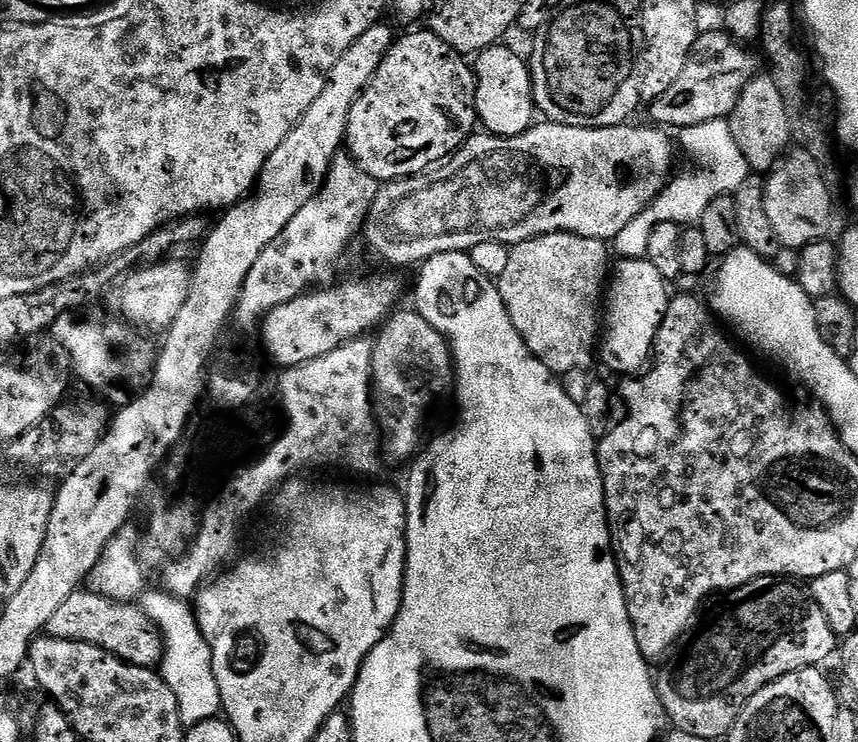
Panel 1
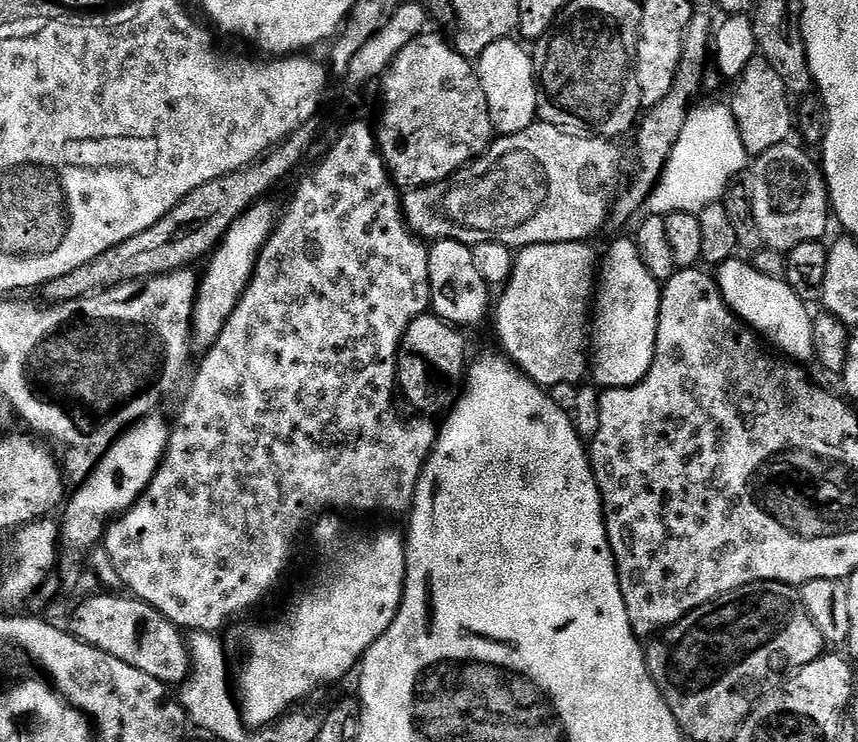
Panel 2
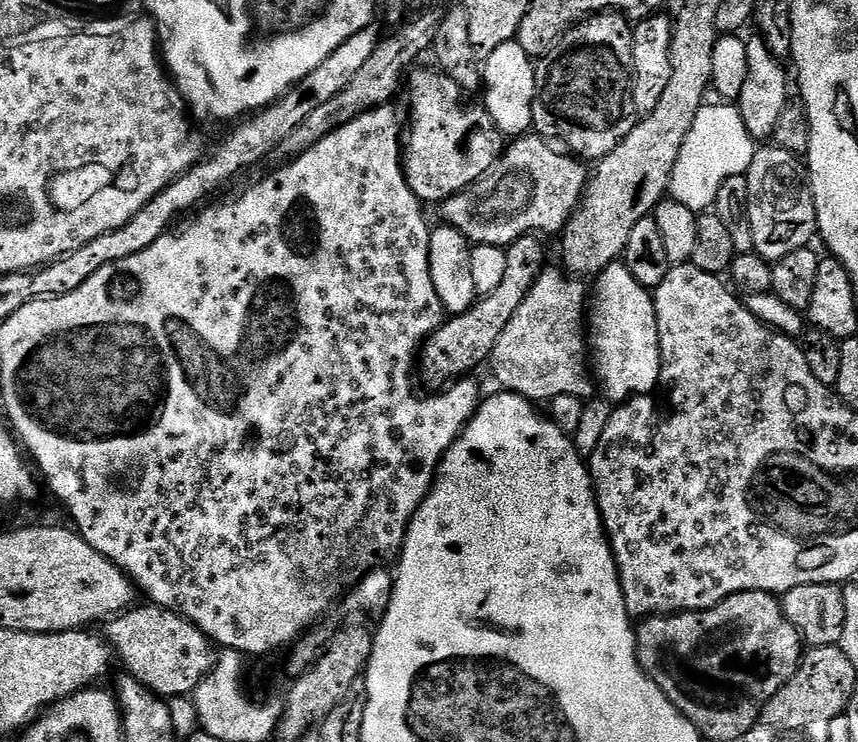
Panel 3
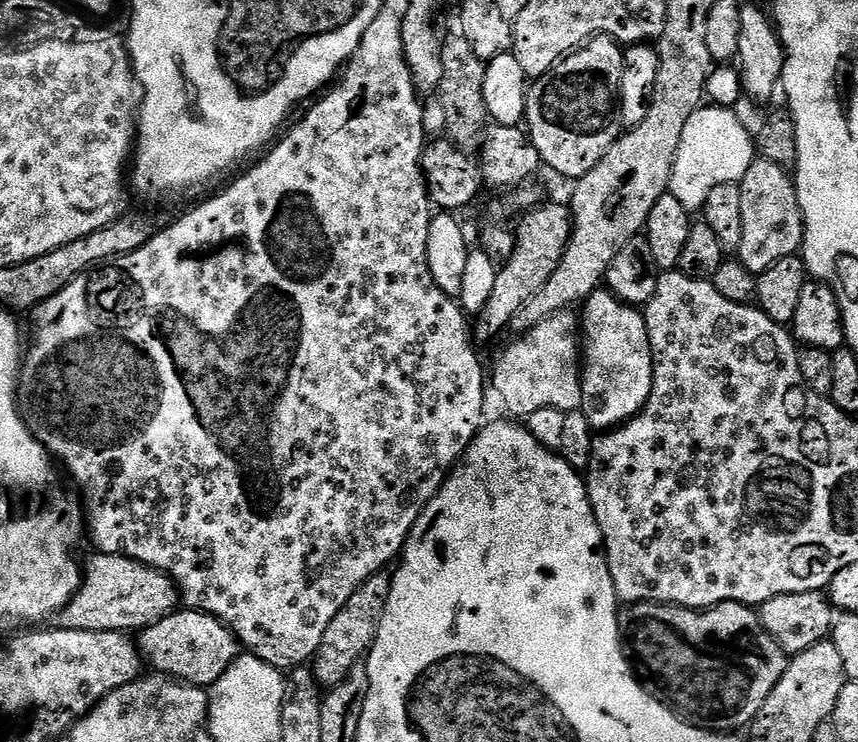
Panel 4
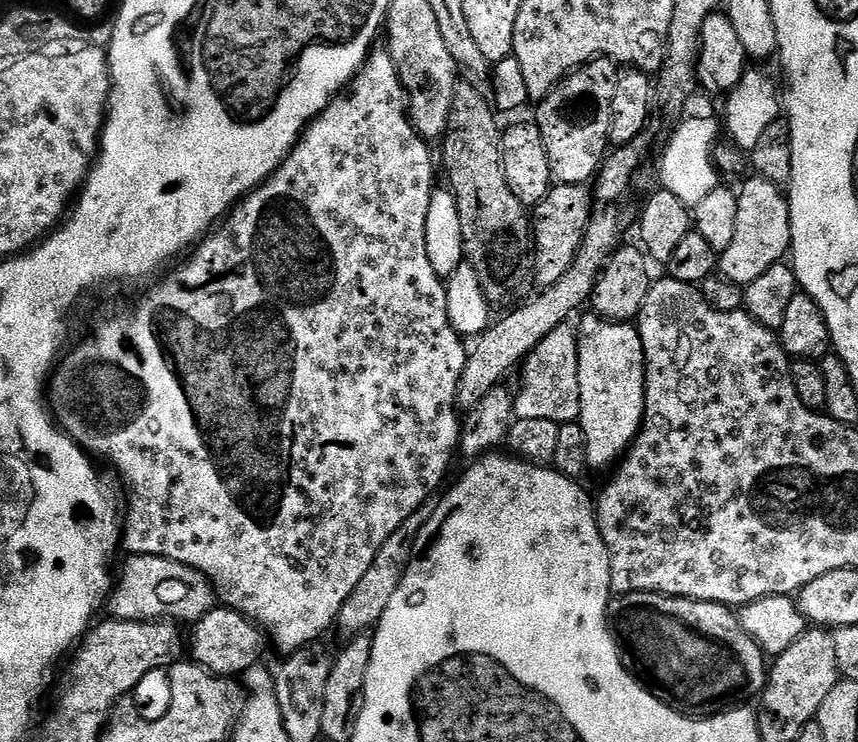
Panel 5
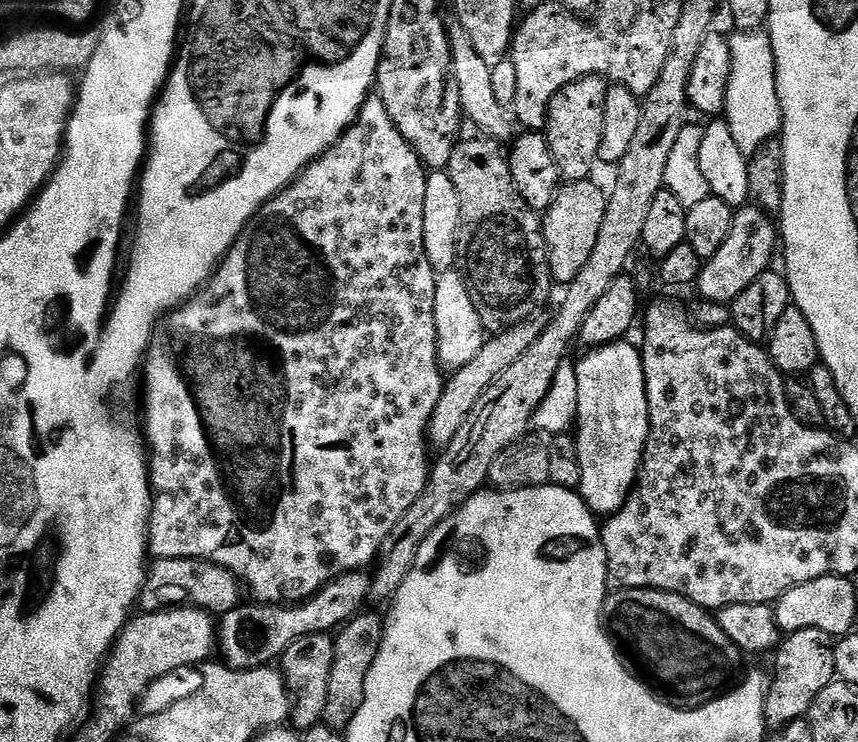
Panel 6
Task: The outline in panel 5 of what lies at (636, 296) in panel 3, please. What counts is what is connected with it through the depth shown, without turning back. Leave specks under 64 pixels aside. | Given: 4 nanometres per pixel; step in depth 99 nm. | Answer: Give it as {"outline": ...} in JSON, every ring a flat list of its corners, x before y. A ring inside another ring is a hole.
{"outline":[[588,314,578,324,578,390,580,391,580,418,578,423,586,434,586,454,589,469,611,469,632,447,640,424,644,420,644,351,640,329,632,322,606,320]]}

